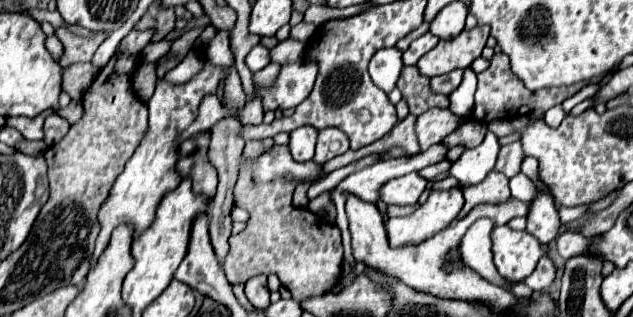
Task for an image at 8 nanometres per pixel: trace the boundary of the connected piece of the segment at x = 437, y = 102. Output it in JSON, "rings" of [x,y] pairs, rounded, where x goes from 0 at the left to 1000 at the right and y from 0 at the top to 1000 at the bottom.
{"rings":[[[638,208],[635,240],[629,252],[629,278],[635,303],[645,315],[648,353],[660,366],[664,353],[673,353],[676,341],[708,341],[708,303],[689,303],[676,278],[679,246],[667,240],[657,208]]]}

